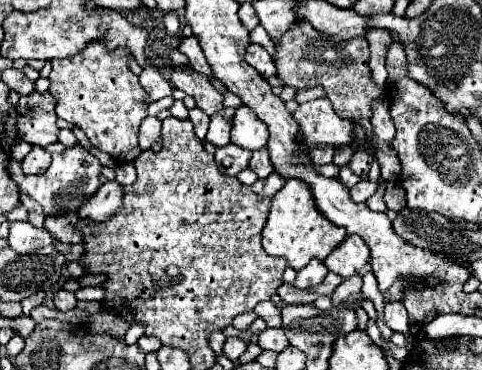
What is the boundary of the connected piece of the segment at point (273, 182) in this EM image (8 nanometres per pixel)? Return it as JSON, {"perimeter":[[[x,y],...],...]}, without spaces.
{"perimeter":[[[272,173],[270,177],[266,179],[258,179],[254,185],[252,185],[252,191],[254,193],[260,193],[260,195],[266,195],[266,197],[272,197],[274,193],[278,193],[282,189],[282,185],[286,183],[284,177],[280,177],[278,173]]]}

